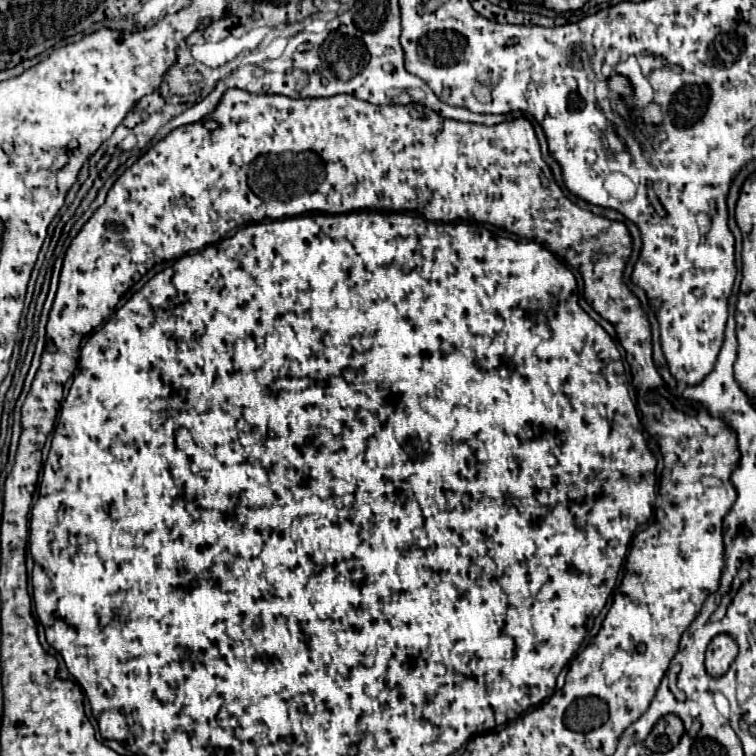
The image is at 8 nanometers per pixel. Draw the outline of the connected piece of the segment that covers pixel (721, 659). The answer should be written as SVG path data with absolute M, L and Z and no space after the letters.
M718 634L712 638L706 650L706 670L710 676L722 676L734 658L738 656L738 644L730 634Z

